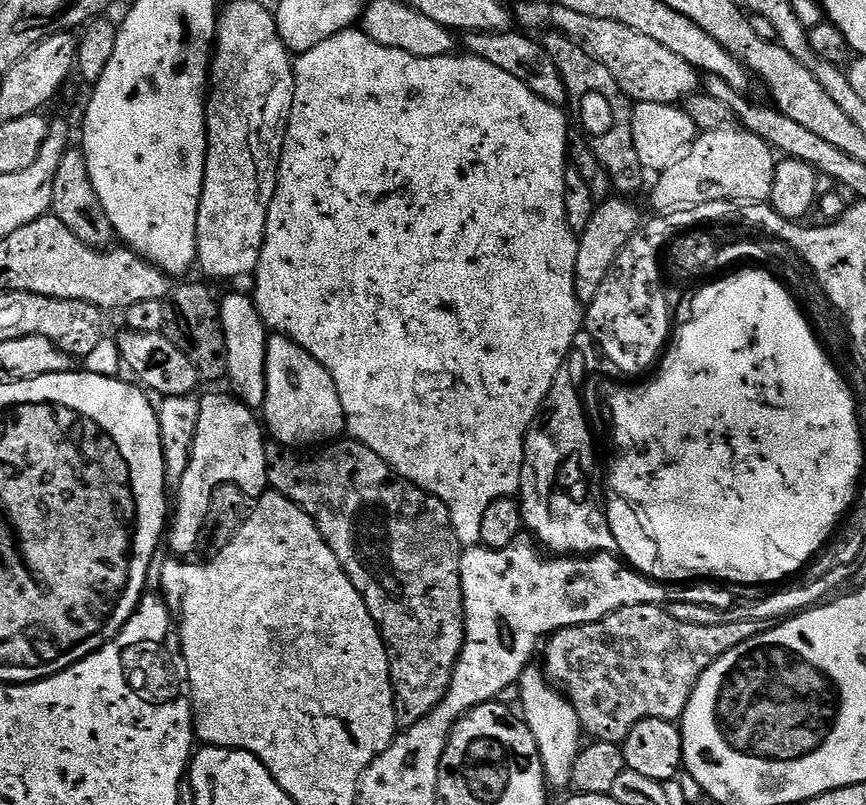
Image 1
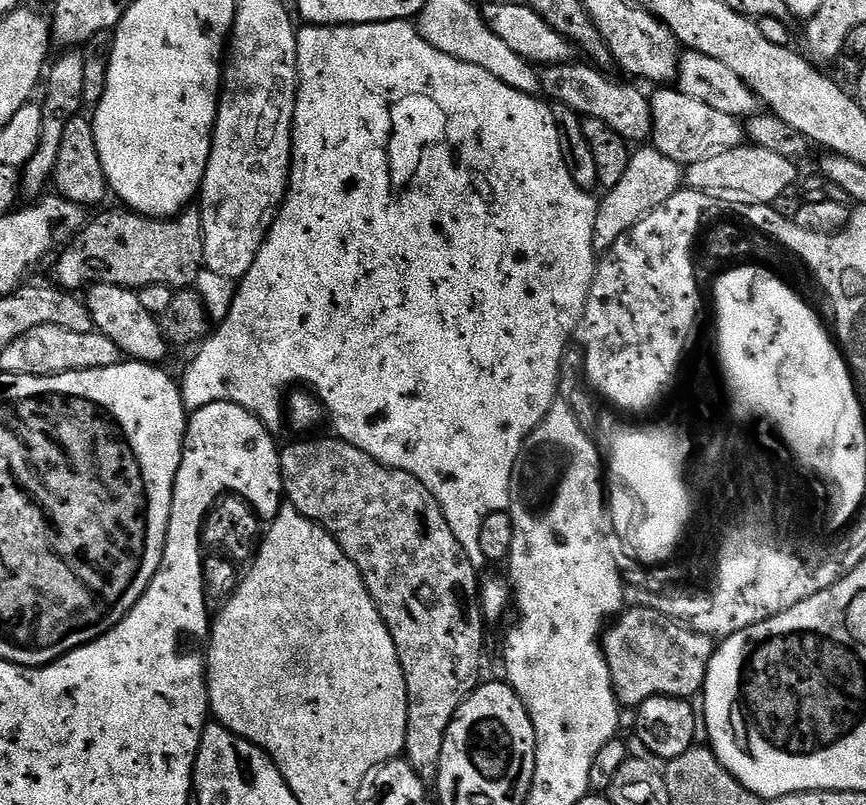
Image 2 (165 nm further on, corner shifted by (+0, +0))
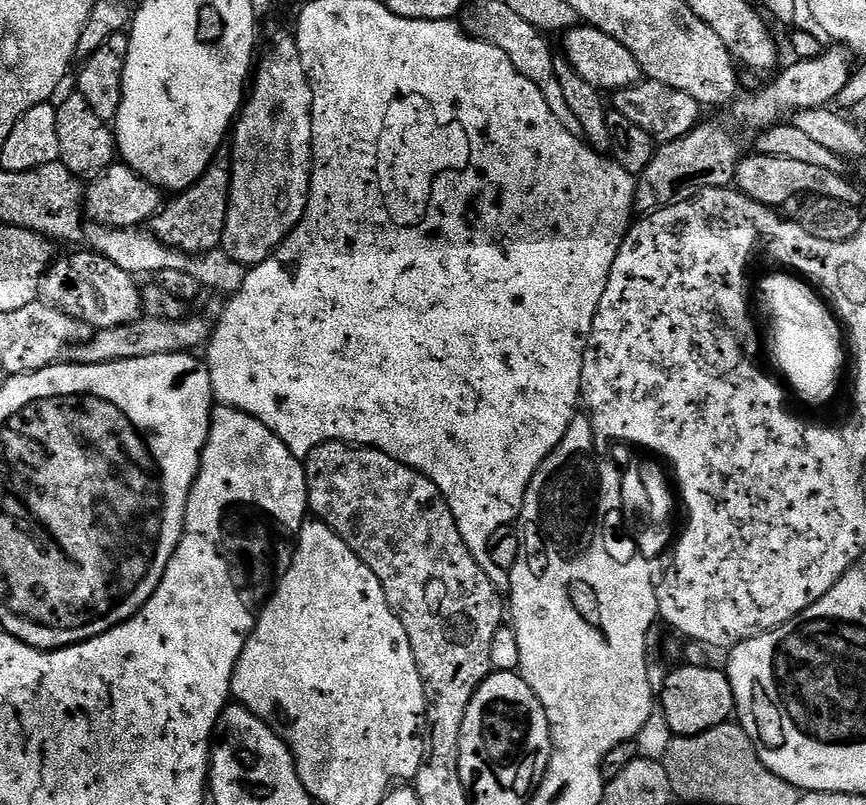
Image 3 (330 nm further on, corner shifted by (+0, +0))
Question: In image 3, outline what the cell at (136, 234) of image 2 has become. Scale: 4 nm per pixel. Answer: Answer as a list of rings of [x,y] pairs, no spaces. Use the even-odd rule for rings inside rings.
[[[217,155],[212,165],[198,178],[196,184],[191,184],[183,192],[173,195],[172,201],[165,203],[160,211],[150,221],[152,235],[166,245],[167,248],[177,248],[179,252],[198,254],[199,252],[214,252],[223,245],[226,230],[226,214],[230,198],[230,182],[232,181],[232,162],[227,155]]]

